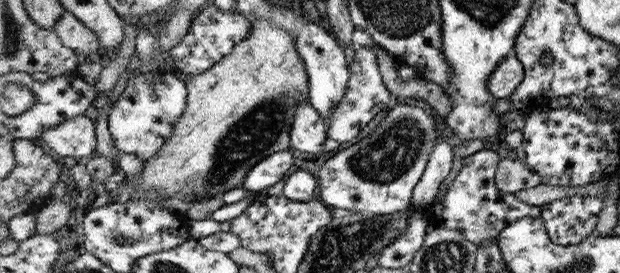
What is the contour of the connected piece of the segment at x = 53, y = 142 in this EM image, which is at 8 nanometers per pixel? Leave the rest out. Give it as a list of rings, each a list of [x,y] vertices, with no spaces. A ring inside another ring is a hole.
[[[80,116],[47,131],[42,139],[66,161],[89,160],[100,152],[97,122]]]

